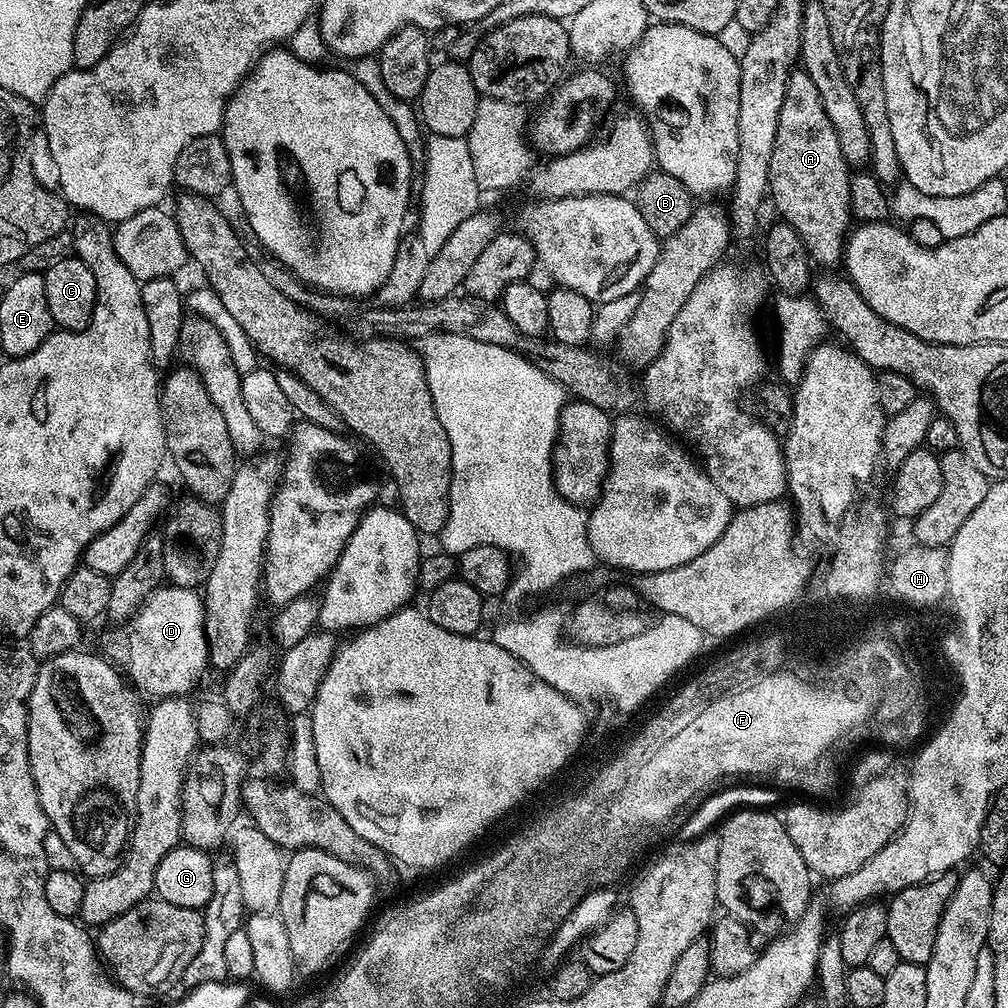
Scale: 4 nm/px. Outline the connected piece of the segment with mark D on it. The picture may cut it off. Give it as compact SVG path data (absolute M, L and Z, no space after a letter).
M175 586L156 588L144 599L136 615L127 621L126 627L128 632L120 626L117 632L108 636L109 642L116 644L111 659L117 665L124 664L127 679L151 698L184 696L203 678L204 671L209 671L204 602L197 589Z

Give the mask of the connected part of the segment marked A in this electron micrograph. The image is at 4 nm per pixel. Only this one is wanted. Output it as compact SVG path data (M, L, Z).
M793 70L788 75L786 96L782 102L782 110L778 114L778 134L774 134L774 155L770 157L768 195L770 204L776 207L776 212L780 215L777 217L783 223L794 226L794 230L798 230L798 238L802 238L809 257L817 265L839 265L844 255L846 237L852 220L849 175L850 166L842 158L838 134L834 134L834 126L830 126L830 118L826 118L822 97L818 95L810 74L806 74L803 70Z

